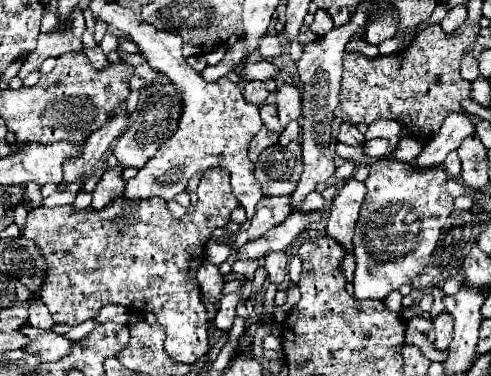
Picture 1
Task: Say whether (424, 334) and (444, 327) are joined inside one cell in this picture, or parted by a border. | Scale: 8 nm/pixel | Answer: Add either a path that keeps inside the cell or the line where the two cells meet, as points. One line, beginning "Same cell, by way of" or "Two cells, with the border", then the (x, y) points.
Two cells, with the border (433, 321), (433, 327), (435, 330), (435, 347), (439, 351), (447, 350)

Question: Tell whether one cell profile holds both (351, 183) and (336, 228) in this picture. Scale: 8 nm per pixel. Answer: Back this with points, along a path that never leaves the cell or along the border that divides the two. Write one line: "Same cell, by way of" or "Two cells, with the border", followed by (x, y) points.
Same cell, by way of (334, 224)

